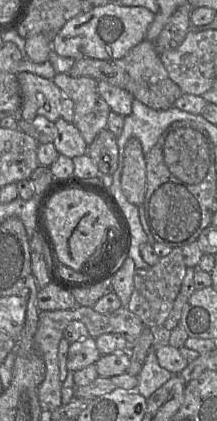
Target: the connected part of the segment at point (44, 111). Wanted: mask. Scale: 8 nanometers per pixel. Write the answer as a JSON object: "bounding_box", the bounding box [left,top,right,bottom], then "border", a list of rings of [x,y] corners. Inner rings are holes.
{"bounding_box":[16,72,74,123],"border":[[[29,72],[16,74],[22,96],[19,109],[21,120],[31,121],[40,116],[51,122],[59,119],[72,123],[74,116],[73,101],[54,84]]]}

